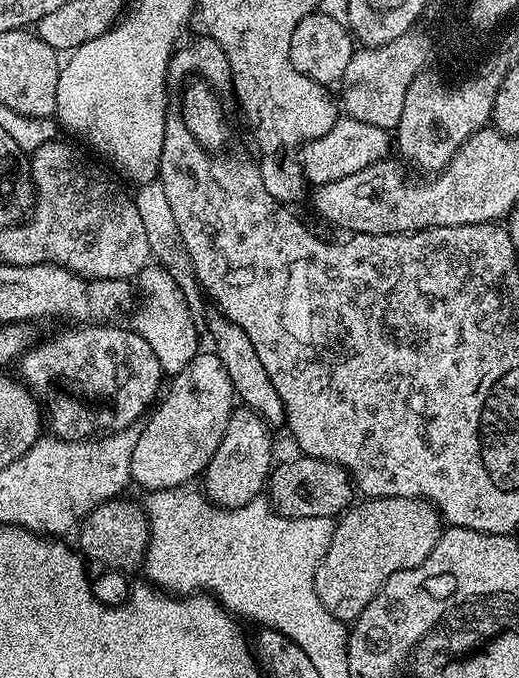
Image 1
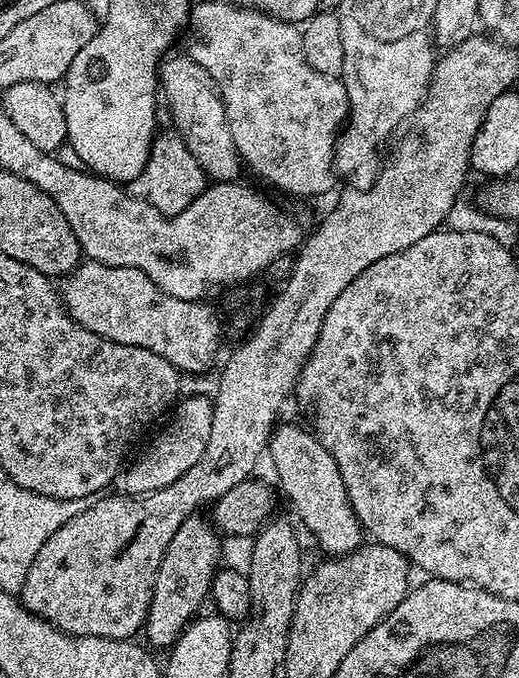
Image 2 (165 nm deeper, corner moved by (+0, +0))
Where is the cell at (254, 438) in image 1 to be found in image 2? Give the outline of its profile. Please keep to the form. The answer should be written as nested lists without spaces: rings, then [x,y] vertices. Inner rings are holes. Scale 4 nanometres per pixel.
[[[188,516],[186,522],[178,526],[178,534],[170,538],[170,546],[162,558],[162,566],[156,575],[156,586],[152,591],[152,601],[148,607],[148,621],[142,629],[142,636],[145,636],[143,639],[153,649],[171,649],[189,621],[199,613],[196,611],[203,606],[204,600],[206,604],[212,590],[212,580],[221,567],[221,533],[211,519],[203,520],[202,516]]]

